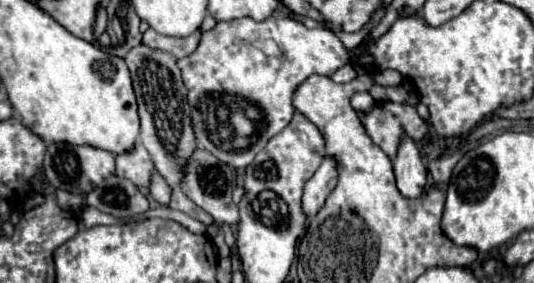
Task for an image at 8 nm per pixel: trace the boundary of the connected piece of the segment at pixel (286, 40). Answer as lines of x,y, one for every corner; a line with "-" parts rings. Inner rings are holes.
276,16
264,20
264,40
260,28
262,24
254,22
252,18
218,22
216,28
202,34
202,40
194,54
178,60
184,84
190,92
188,96
192,106
196,106
196,102
204,94
226,92
254,102
264,114
266,128
256,142
256,150
250,148
248,154
245,154
245,151
242,154
234,154
234,150
222,150
210,140
206,128
202,132
198,130
196,138
200,142
200,148
210,150
214,156
218,156
232,168
248,166
272,136
288,126
294,114
292,94
298,84
302,84
312,74
332,76
338,68
350,62
350,50
346,50
340,38
328,28
306,28
302,22
-
272,44
276,48
276,54
274,50
270,50

